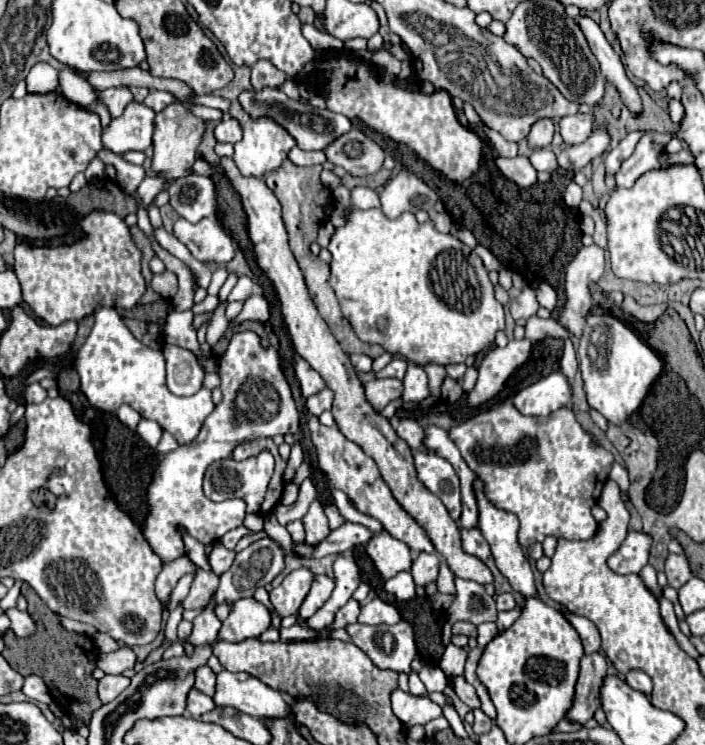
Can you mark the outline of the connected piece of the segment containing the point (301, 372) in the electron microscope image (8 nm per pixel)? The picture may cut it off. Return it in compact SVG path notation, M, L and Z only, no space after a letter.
M297 358L295 374L297 374L297 380L301 384L301 392L303 392L305 398L309 398L309 396L321 392L321 388L325 388L323 378L303 358Z

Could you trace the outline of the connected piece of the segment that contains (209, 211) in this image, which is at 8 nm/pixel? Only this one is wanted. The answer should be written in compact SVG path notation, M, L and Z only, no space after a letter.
M189 174L169 186L169 204L189 222L217 216L217 192L211 176Z

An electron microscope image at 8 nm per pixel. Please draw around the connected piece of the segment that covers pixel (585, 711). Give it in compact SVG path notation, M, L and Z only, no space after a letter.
M599 652L585 654L581 658L581 672L575 688L575 700L571 710L567 712L567 718L585 724L593 718L595 710L601 706L599 702L599 686L607 672L607 662Z

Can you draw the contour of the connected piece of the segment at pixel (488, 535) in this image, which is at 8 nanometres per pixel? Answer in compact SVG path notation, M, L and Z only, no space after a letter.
M473 480L473 490L477 492L477 506L479 506L479 530L485 536L485 540L491 546L491 554L495 558L497 568L501 570L501 574L509 580L509 584L513 586L513 590L521 592L525 598L527 596L535 596L535 584L533 584L533 574L531 574L531 566L517 542L517 530L519 530L519 520L517 516L513 516L513 512L505 512L501 508L497 508L495 504L489 504L489 498L485 496L485 484L481 484L481 480Z

